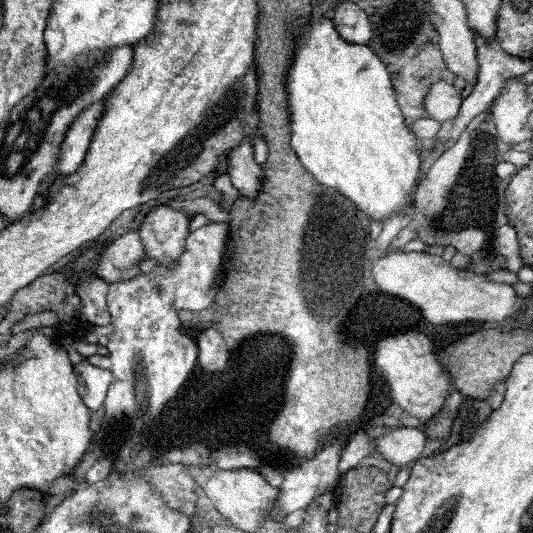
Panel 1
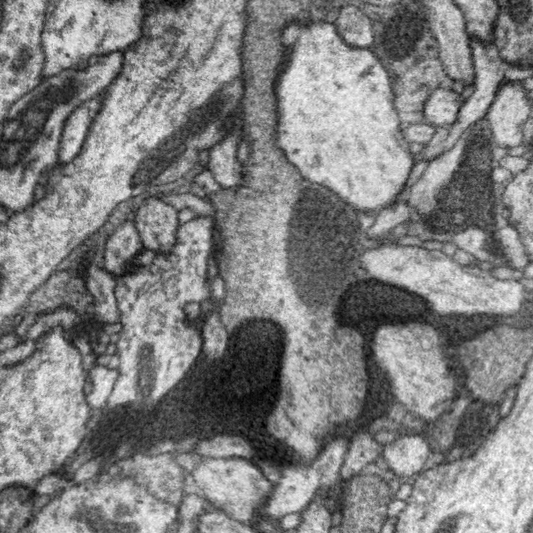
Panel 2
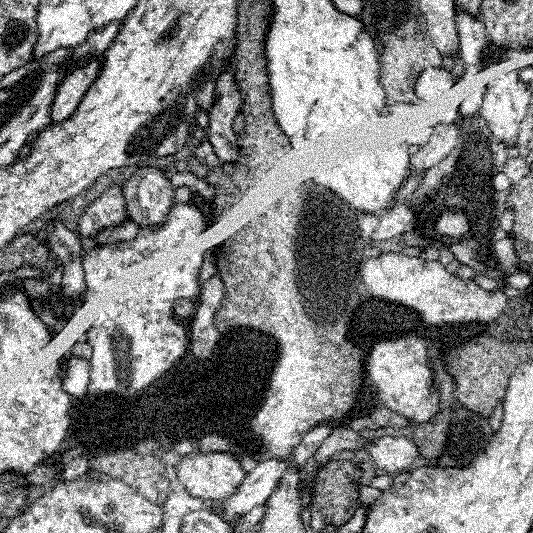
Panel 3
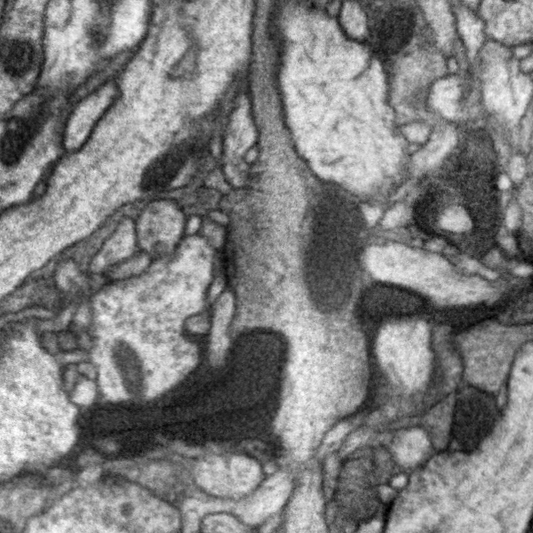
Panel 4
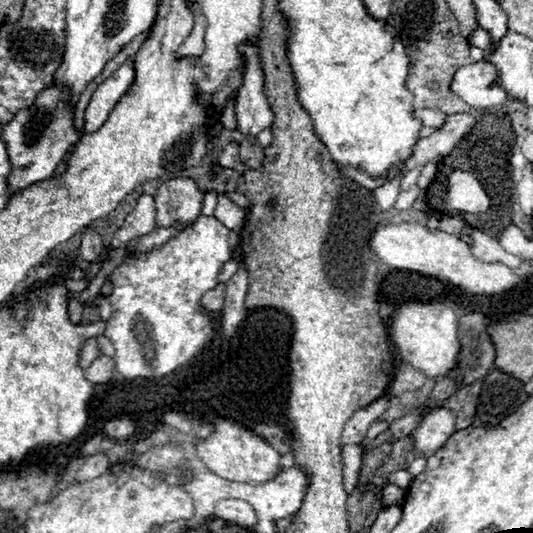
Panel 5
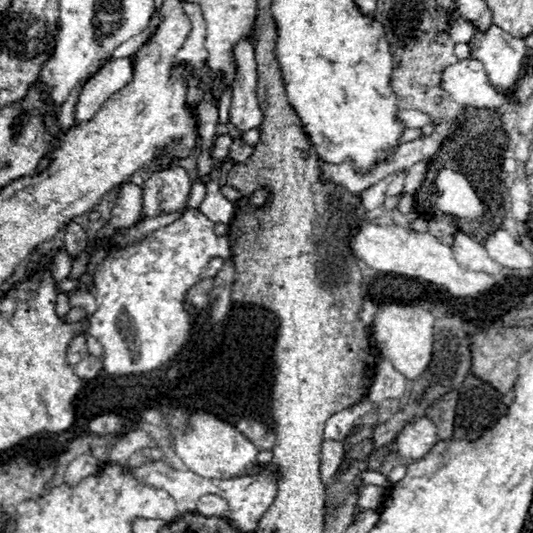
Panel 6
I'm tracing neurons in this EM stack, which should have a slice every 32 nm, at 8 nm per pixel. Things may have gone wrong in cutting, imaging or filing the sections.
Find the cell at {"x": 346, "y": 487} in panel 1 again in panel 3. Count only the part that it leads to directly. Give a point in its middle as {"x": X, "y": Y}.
{"x": 335, "y": 499}

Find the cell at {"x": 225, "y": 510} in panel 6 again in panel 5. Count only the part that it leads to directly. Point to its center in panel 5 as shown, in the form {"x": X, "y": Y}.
{"x": 239, "y": 511}

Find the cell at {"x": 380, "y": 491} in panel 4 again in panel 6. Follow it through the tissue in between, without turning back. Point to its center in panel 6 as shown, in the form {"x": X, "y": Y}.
{"x": 367, "y": 478}

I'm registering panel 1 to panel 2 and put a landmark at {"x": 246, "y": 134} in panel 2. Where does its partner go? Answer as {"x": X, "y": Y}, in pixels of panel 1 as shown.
{"x": 262, "y": 133}

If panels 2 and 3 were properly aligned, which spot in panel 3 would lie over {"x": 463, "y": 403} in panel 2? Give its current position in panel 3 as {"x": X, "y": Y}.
{"x": 451, "y": 412}

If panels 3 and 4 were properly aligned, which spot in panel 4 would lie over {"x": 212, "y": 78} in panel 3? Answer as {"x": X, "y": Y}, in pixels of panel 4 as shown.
{"x": 228, "y": 112}

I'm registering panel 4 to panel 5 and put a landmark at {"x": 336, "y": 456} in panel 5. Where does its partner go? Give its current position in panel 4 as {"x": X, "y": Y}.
{"x": 318, "y": 462}

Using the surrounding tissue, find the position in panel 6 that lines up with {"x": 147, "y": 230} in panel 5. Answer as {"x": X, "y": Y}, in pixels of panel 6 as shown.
{"x": 133, "y": 223}

